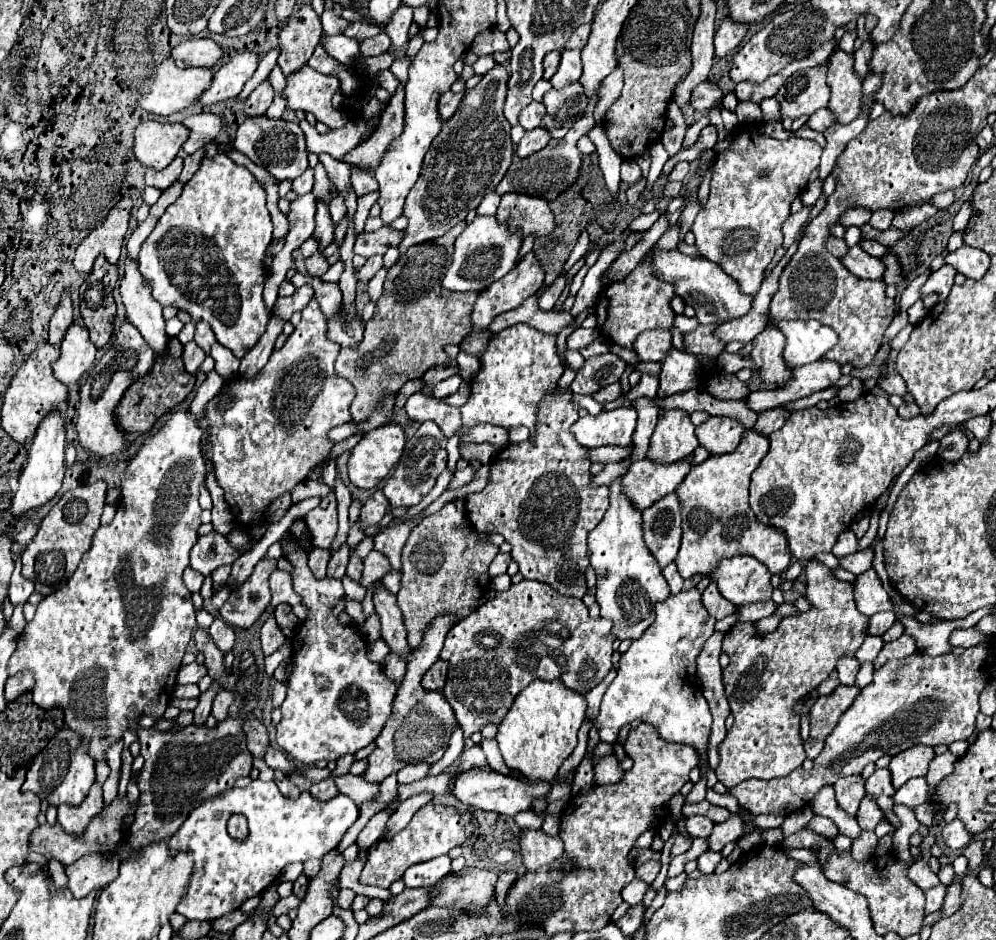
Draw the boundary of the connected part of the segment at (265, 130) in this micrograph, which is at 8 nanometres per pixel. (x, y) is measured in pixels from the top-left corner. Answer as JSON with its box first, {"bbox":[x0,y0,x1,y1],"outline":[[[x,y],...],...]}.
{"bbox":[233,116,307,180],"outline":[[[255,116],[247,118],[233,140],[233,146],[253,160],[253,164],[263,166],[273,178],[277,180],[293,180],[301,176],[307,170],[307,148],[305,148],[305,136],[299,128],[299,124],[285,122],[285,120],[269,120],[267,116]]]}

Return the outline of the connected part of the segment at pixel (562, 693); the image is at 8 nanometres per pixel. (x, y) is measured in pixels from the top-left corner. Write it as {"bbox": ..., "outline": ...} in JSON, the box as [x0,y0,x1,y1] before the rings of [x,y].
{"bbox":[497,680,585,780],"outline":[[[535,680],[529,684],[529,688],[517,696],[497,732],[497,742],[505,764],[525,774],[527,780],[553,780],[563,760],[567,760],[577,746],[577,732],[583,724],[585,708],[585,696],[571,692],[561,684],[561,680]]]}

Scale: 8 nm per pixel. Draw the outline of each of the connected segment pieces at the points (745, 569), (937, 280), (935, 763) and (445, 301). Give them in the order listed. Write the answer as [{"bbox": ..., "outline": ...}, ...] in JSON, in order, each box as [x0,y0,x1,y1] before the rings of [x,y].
[{"bbox":[709,556,773,606],"outline":[[[753,556],[721,558],[709,578],[717,582],[721,596],[735,606],[769,600],[773,592],[769,570]]]},{"bbox":[921,264,957,302],"outline":[[[943,264],[939,270],[935,270],[935,272],[927,278],[927,282],[923,284],[921,292],[923,292],[925,296],[927,296],[927,294],[939,294],[939,302],[943,302],[943,300],[949,296],[951,288],[953,288],[955,274],[957,274],[957,270],[955,270],[953,266]]]},{"bbox":[925,752,957,800],"outline":[[[945,752],[945,754],[935,756],[935,758],[931,760],[929,772],[927,772],[927,776],[925,776],[925,780],[927,780],[927,784],[929,784],[929,798],[927,798],[927,800],[931,800],[937,784],[939,784],[945,776],[949,776],[949,774],[953,772],[953,764],[955,764],[955,762],[957,762],[957,756],[951,754],[951,752]]]},{"bbox":[335,222,477,422],"outline":[[[465,222],[457,224],[455,228],[451,228],[445,236],[441,236],[437,240],[423,242],[423,244],[409,248],[397,260],[397,264],[393,268],[389,268],[389,274],[387,274],[387,280],[383,286],[383,294],[377,300],[377,308],[375,308],[371,322],[367,322],[367,330],[365,330],[361,344],[357,344],[353,348],[341,348],[337,362],[335,362],[335,372],[337,372],[337,376],[349,380],[355,386],[357,396],[351,404],[351,418],[355,422],[361,422],[369,416],[369,412],[377,406],[377,398],[383,396],[381,394],[383,390],[397,392],[407,380],[421,378],[429,368],[451,366],[451,358],[445,354],[443,346],[461,342],[469,334],[469,328],[471,328],[469,312],[473,312],[477,292],[447,292],[445,288],[441,288],[443,272],[451,264],[453,242],[463,230],[465,230]]]}]

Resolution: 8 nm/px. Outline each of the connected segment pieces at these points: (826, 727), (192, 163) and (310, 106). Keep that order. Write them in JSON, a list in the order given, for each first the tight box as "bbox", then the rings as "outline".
[{"bbox":[811,686,859,740],"outline":[[[839,686],[831,696],[819,698],[811,710],[811,738],[825,740],[857,694],[859,688],[855,686]]]},{"bbox":[178,148,205,184],"outline":[[[200,148],[197,152],[184,159],[183,170],[178,178],[180,182],[185,184],[192,178],[193,174],[199,169],[203,156],[205,156],[205,150]]]},{"bbox":[283,66,347,128],"outline":[[[305,66],[287,78],[283,98],[289,110],[313,112],[319,122],[329,128],[341,128],[347,116],[331,106],[331,96],[339,90],[339,80],[335,76],[319,74],[317,70]]]}]

